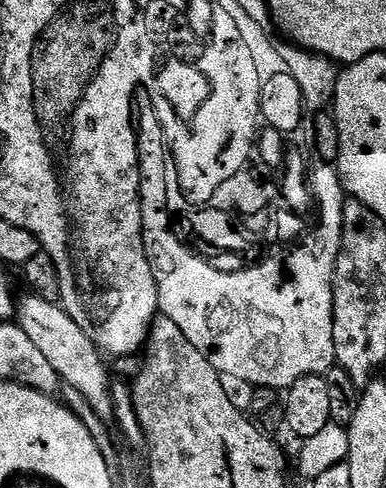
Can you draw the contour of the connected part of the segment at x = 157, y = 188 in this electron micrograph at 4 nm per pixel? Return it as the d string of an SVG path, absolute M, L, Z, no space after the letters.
M155 122L150 123L150 128L141 128L137 134L137 157L139 158L139 194L141 195L141 233L143 234L143 246L145 247L145 253L147 254L147 258L149 259L149 265L151 266L151 270L153 271L153 277L155 278L155 282L157 283L157 307L159 309L160 315L166 316L167 318L171 318L171 322L175 322L175 326L179 326L179 330L183 330L183 334L187 334L187 338L191 338L191 346L195 346L195 350L199 350L203 353L203 355L207 358L207 362L211 362L211 366L215 366L215 370L221 374L235 374L236 376L243 378L244 381L253 384L256 387L271 387L276 390L288 390L292 384L295 383L299 378L303 378L304 376L324 376L326 372L330 372L332 368L337 363L337 355L335 354L335 338L333 337L333 275L335 274L335 262L339 258L339 250L341 249L341 239L343 238L343 206L346 202L346 194L344 188L341 186L341 180L337 177L336 173L329 172L331 166L323 166L323 161L325 160L321 156L319 157L319 162L317 162L317 169L320 172L315 172L315 176L313 176L313 182L315 182L315 190L313 190L313 198L315 198L315 204L319 206L319 208L323 208L325 216L323 217L323 222L317 229L314 226L305 226L303 224L303 228L301 228L301 234L293 234L296 243L294 248L289 248L286 252L281 252L278 256L273 256L270 260L265 260L262 264L257 264L254 268L245 268L242 272L220 272L219 269L216 268L213 264L208 264L206 257L204 255L198 254L196 251L188 252L186 241L180 240L179 238L175 238L173 236L173 232L168 232L165 230L166 225L166 195L164 192L164 184L167 182L167 173L165 172L165 153L166 148L159 143L159 130L161 129L158 124Z

